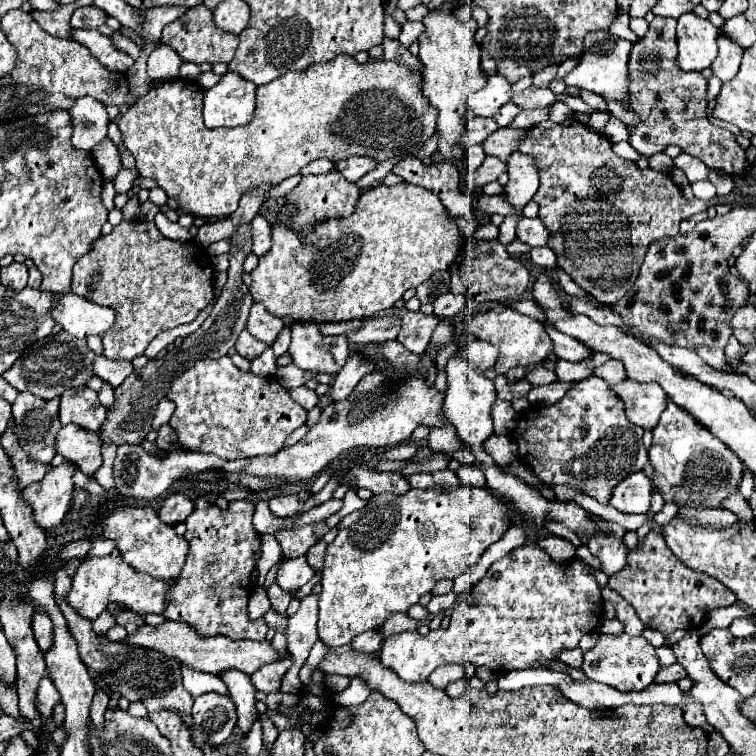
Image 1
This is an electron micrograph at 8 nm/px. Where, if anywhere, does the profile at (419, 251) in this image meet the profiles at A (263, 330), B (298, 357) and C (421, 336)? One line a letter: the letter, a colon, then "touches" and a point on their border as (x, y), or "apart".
A: touches (268, 311)
B: touches (305, 321)
C: touches (381, 310)

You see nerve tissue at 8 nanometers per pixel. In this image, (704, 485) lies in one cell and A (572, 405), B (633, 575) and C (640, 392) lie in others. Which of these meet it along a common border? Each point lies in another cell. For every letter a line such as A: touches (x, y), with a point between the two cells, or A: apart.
A: touches (648, 454)
B: apart
C: touches (661, 414)

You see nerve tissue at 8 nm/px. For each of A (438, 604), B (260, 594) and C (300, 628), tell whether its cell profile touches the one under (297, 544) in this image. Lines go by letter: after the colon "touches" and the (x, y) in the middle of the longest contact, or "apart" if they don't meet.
A: apart
B: apart
C: apart

